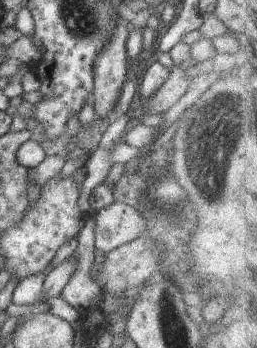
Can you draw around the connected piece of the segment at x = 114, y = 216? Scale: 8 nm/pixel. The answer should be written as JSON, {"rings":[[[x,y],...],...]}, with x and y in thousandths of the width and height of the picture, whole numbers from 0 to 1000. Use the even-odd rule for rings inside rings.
{"rings":[[[471,569],[374,603],[362,635],[366,710],[401,730],[553,675],[564,655],[521,589],[475,583]]]}

